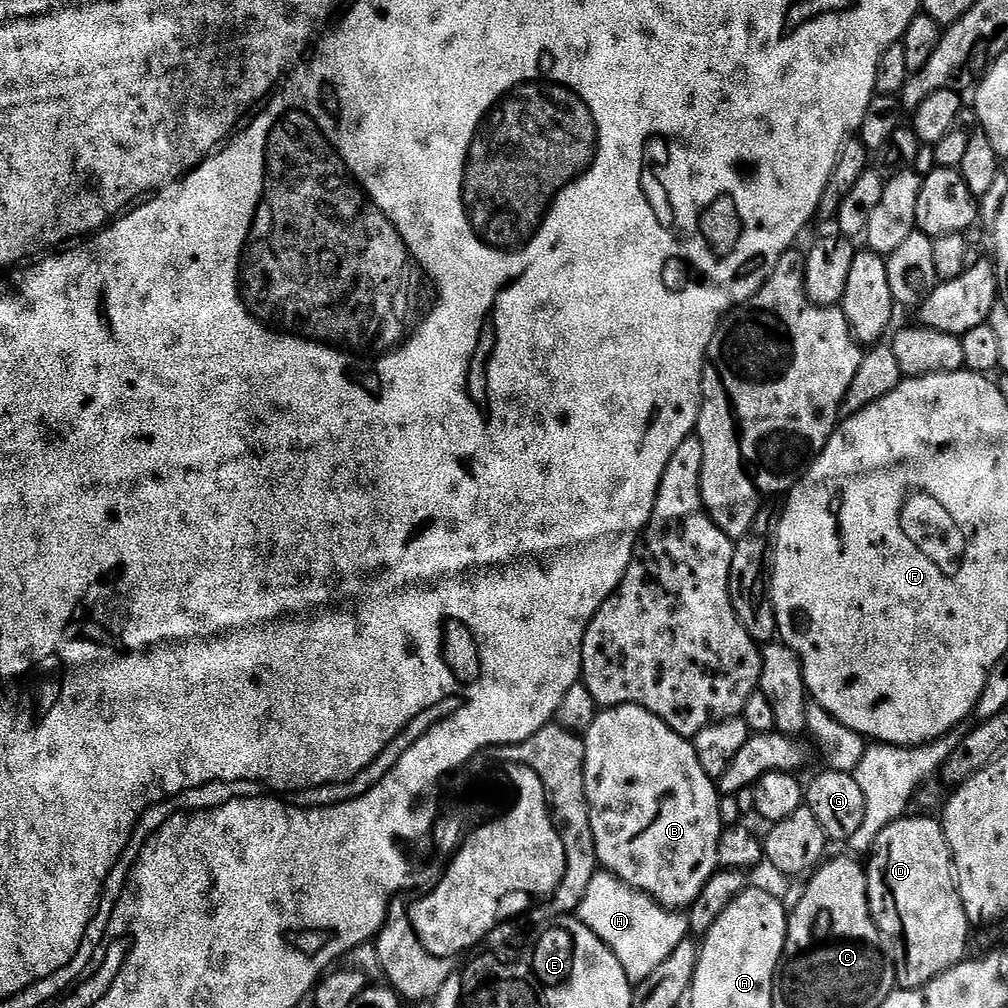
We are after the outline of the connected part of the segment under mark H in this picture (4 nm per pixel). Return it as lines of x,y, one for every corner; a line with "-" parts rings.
603,870
597,871
594,882
590,882
590,890
586,890
586,898
582,898
578,909
578,918
616,955
618,962
622,962
622,970
626,970
633,982
650,978
655,968
670,958
674,946
690,932
683,911
664,908
645,892
623,884
617,876

